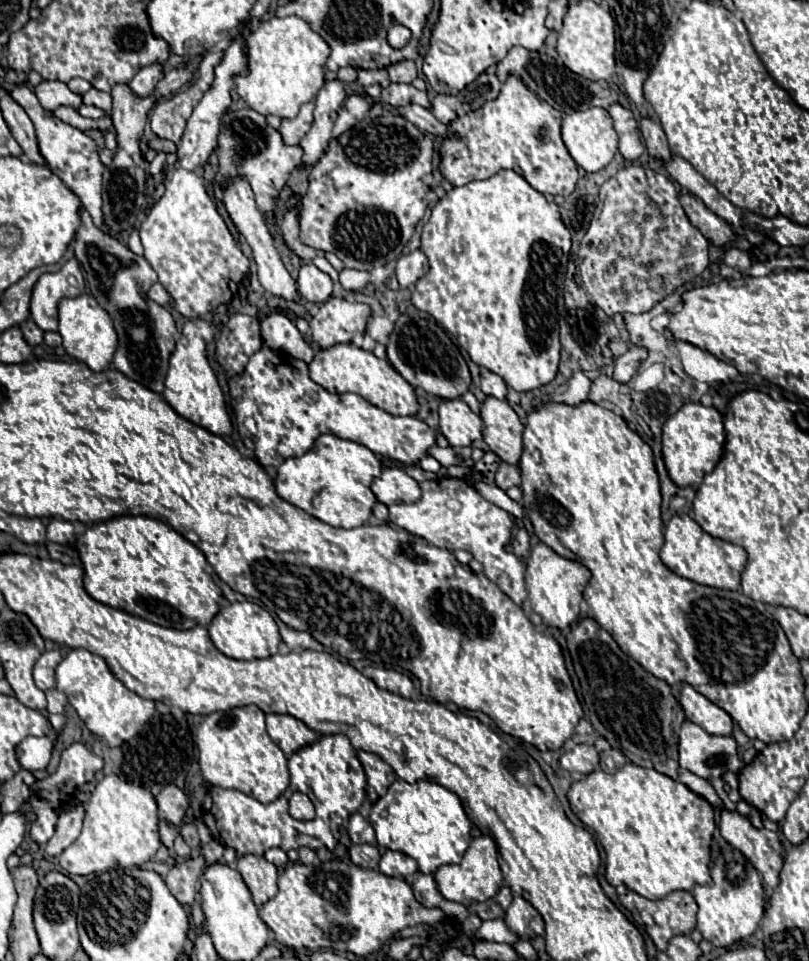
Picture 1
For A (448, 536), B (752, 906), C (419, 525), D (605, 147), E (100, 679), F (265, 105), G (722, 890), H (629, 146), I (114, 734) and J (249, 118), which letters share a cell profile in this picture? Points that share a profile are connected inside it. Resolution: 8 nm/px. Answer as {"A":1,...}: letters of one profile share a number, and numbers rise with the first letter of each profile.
{"A":1,"B":2,"C":1,"D":3,"E":4,"F":5,"G":2,"H":6,"I":4,"J":7}

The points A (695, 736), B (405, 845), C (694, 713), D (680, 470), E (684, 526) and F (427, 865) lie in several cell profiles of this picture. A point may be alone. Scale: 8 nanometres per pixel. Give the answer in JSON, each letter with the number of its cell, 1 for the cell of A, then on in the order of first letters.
{"A":1,"B":2,"C":3,"D":4,"E":5,"F":2}

